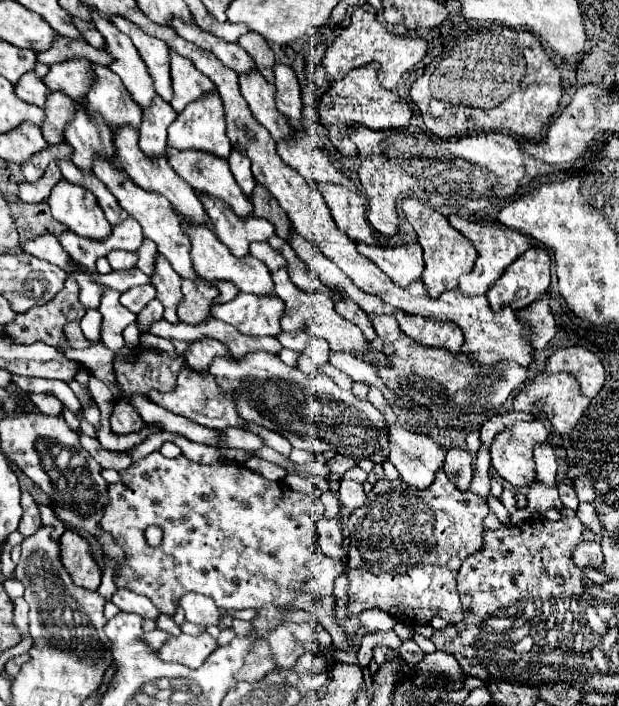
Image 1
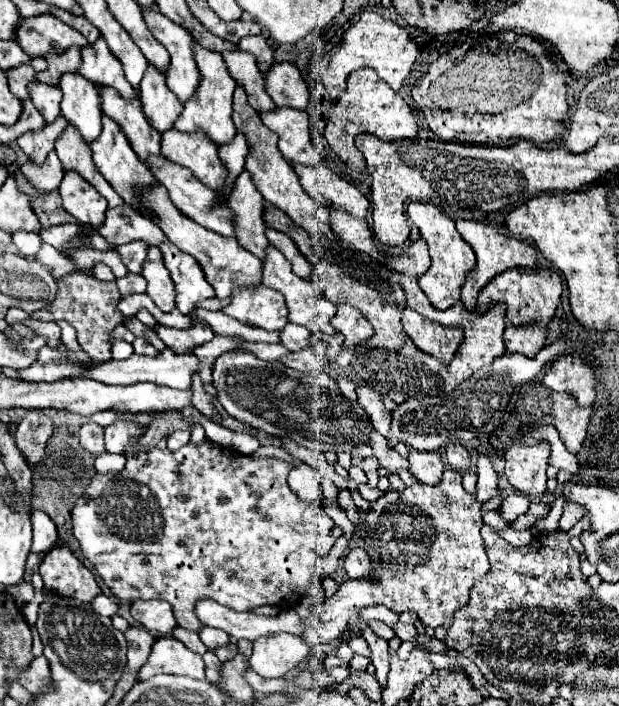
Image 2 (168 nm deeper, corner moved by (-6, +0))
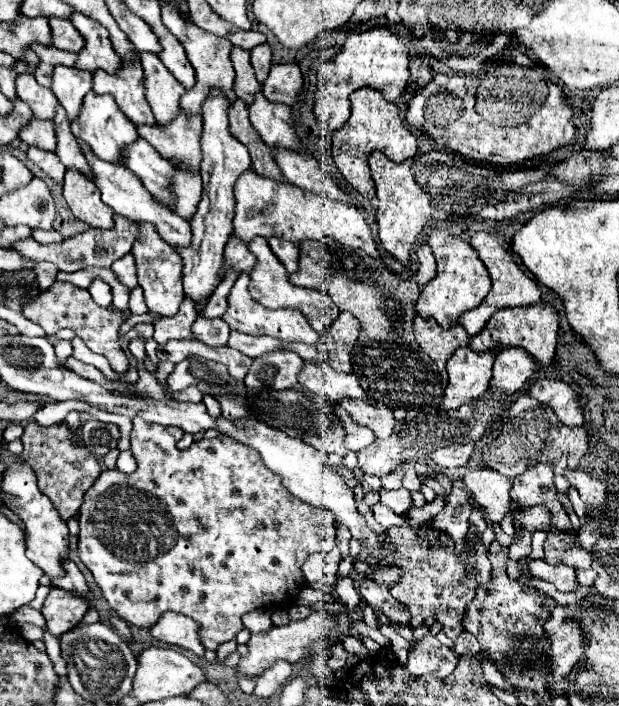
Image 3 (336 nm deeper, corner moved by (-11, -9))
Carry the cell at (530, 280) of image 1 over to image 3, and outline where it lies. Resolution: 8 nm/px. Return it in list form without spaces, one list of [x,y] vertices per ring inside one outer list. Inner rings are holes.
[[[536,304],[536,306],[526,306],[526,308],[504,308],[492,316],[484,332],[470,338],[470,348],[476,352],[486,352],[486,350],[516,346],[516,348],[526,350],[540,366],[546,368],[554,360],[556,336],[558,336],[558,312],[554,306]]]

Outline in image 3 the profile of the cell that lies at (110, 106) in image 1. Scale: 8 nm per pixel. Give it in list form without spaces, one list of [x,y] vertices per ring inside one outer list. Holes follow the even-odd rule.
[[[76,10],[72,12],[72,16],[68,20],[84,36],[84,48],[78,52],[76,68],[88,70],[88,72],[96,72],[98,68],[102,68],[106,72],[116,72],[122,62],[110,44],[108,30],[102,24],[98,24],[96,20],[92,20]]]

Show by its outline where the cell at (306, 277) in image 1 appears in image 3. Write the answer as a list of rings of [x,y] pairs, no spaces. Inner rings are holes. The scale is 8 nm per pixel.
[[[268,238],[268,244],[270,244],[272,252],[276,254],[276,258],[284,264],[284,268],[288,272],[296,272],[298,270],[298,254],[300,254],[298,244],[284,242],[284,240],[278,240],[278,238]]]

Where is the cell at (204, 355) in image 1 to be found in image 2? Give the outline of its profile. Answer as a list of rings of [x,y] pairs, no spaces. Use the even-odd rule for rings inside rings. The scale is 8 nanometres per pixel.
[[[197,323],[195,327],[191,329],[171,329],[171,327],[159,327],[157,329],[157,337],[171,349],[175,351],[177,355],[183,355],[183,353],[191,353],[197,345],[203,345],[207,341],[211,341],[211,327],[207,325],[201,325]]]

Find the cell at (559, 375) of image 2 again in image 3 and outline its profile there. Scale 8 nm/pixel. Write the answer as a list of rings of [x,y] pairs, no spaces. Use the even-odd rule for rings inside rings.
[[[536,380],[524,390],[524,394],[550,406],[562,424],[566,426],[584,424],[584,416],[578,404],[578,394],[574,392],[572,386],[558,380]]]

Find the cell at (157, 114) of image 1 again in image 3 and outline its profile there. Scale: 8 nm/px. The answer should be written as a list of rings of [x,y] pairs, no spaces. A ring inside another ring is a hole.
[[[142,52],[140,62],[144,68],[144,94],[158,124],[168,124],[180,110],[180,96],[184,86],[164,68],[156,54]]]

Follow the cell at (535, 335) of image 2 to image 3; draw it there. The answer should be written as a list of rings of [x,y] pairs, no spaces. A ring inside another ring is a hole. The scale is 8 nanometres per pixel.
[[[504,348],[494,356],[494,374],[490,380],[490,392],[514,394],[524,388],[528,378],[538,372],[540,366],[522,348]]]

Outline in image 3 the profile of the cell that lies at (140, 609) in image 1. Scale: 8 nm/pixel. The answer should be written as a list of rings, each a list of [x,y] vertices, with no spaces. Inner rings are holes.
[[[166,612],[152,628],[150,628],[152,636],[160,642],[172,644],[172,646],[180,646],[186,648],[190,652],[194,652],[196,656],[204,656],[206,648],[204,644],[200,644],[200,624],[196,624],[196,620],[182,616],[182,614],[174,614],[174,612]]]

